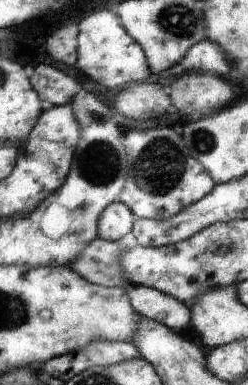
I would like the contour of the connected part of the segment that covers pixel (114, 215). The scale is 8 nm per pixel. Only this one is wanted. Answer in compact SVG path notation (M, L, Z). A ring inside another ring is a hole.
M115 202L102 213L99 221L99 236L108 241L119 241L133 229L135 216L123 202Z

